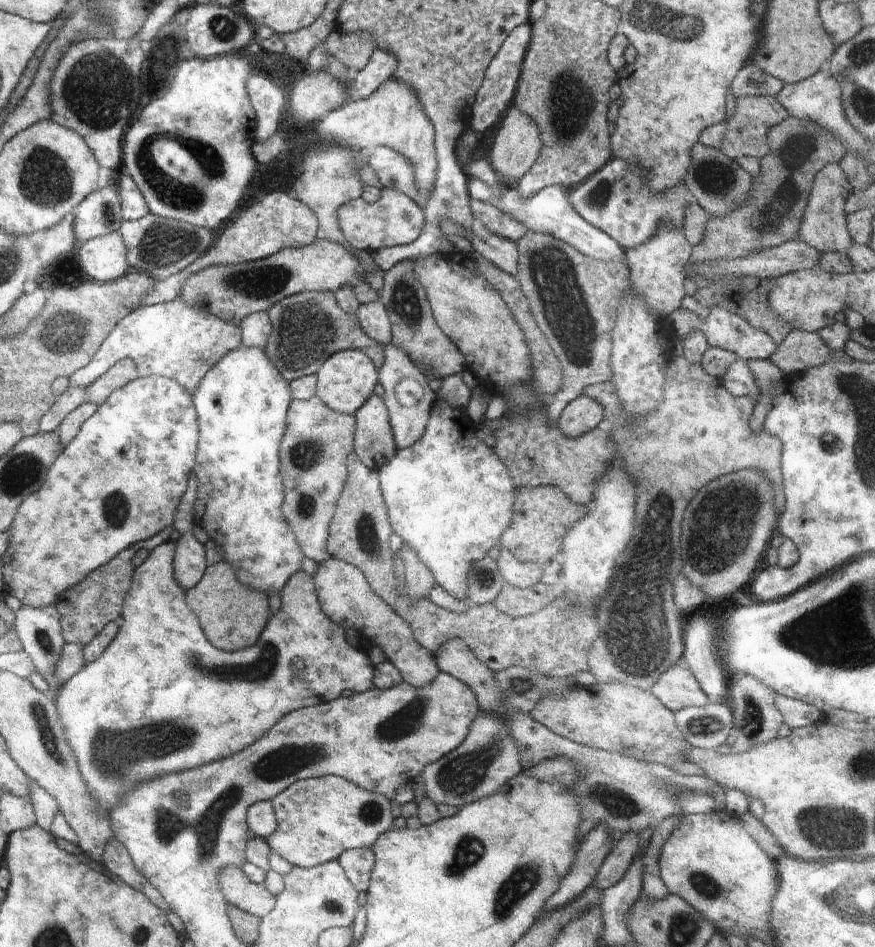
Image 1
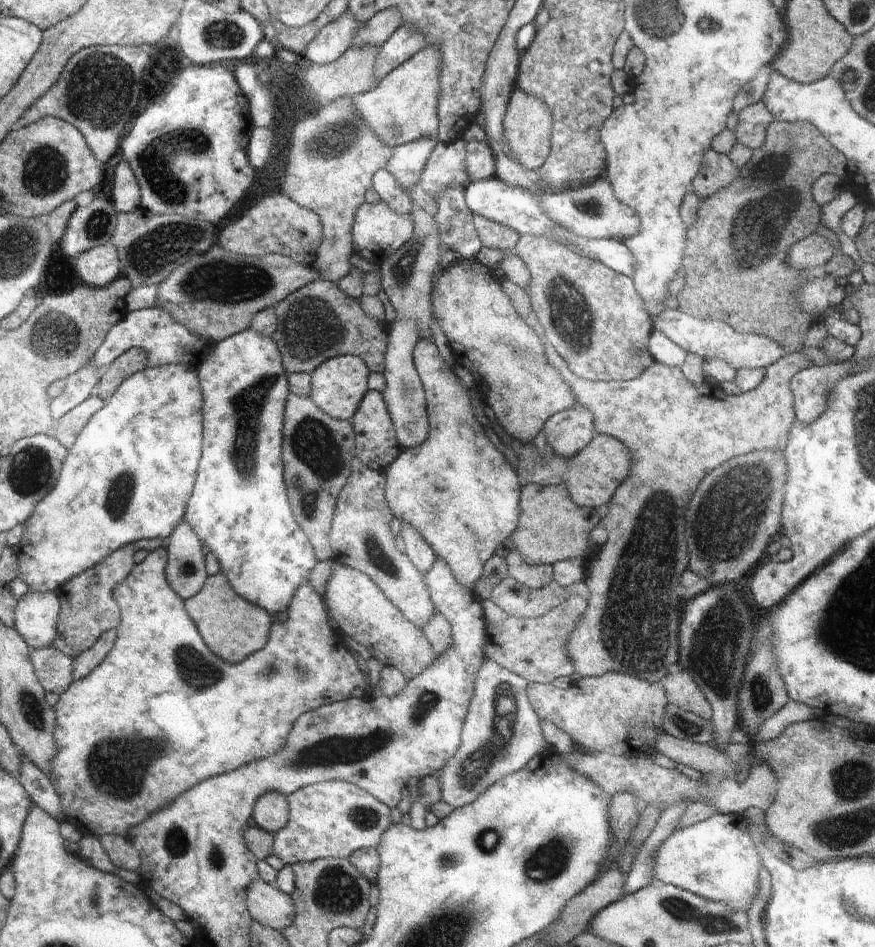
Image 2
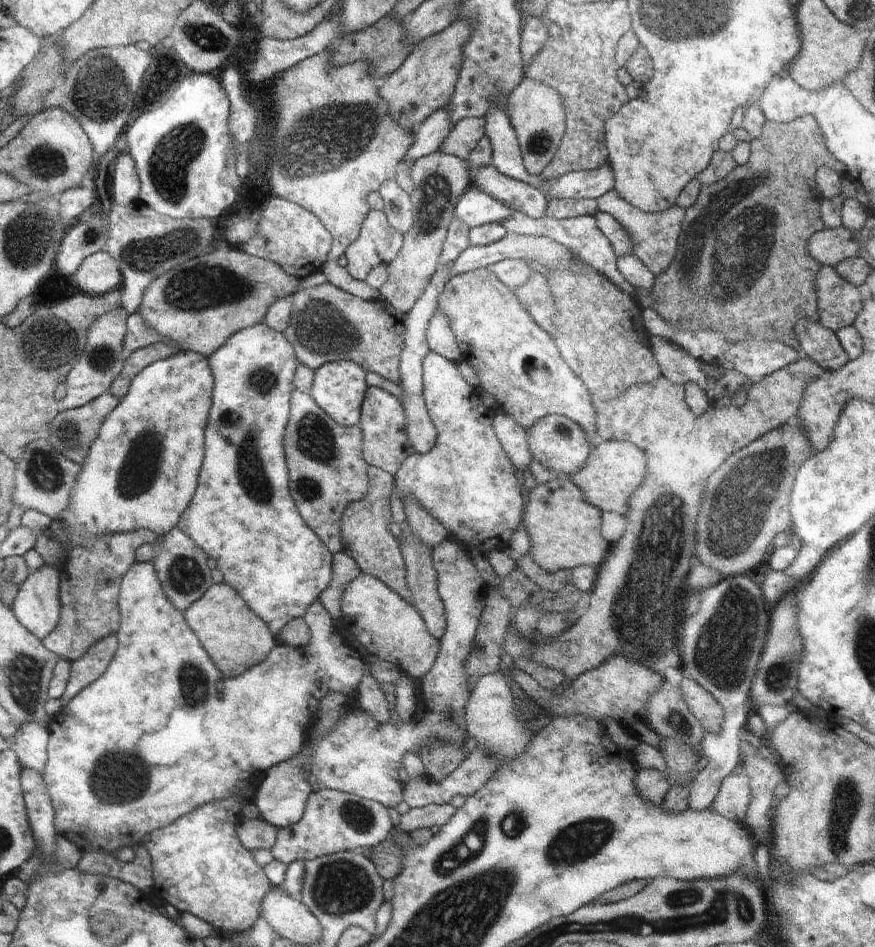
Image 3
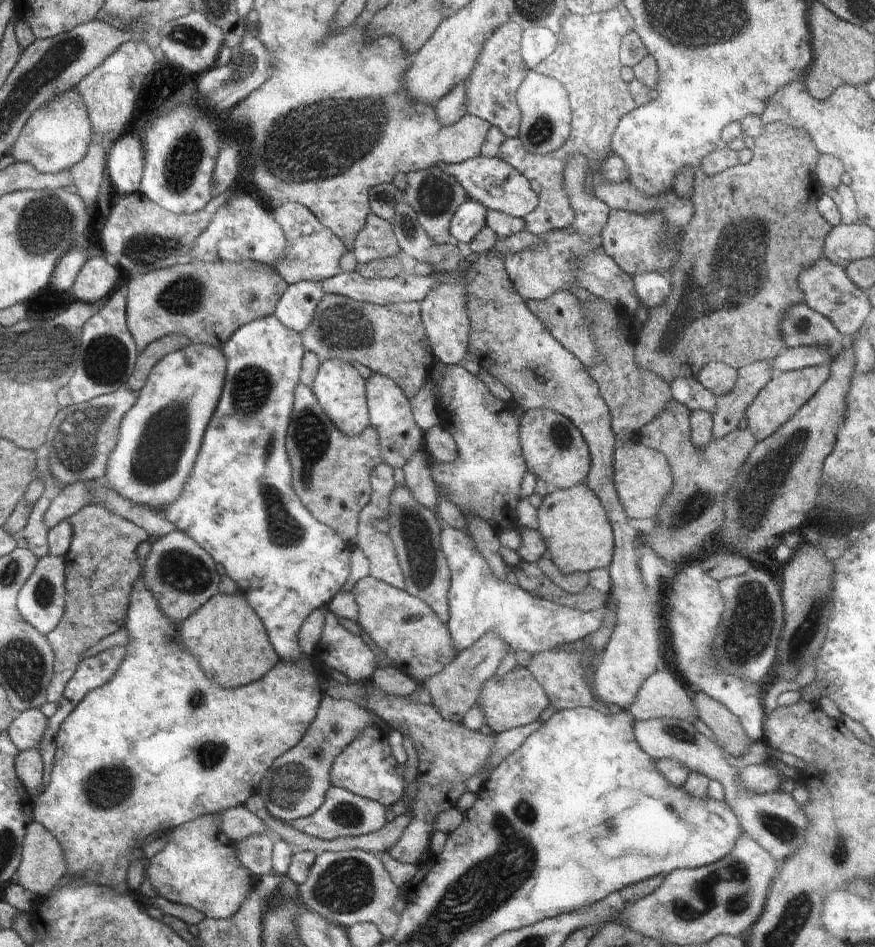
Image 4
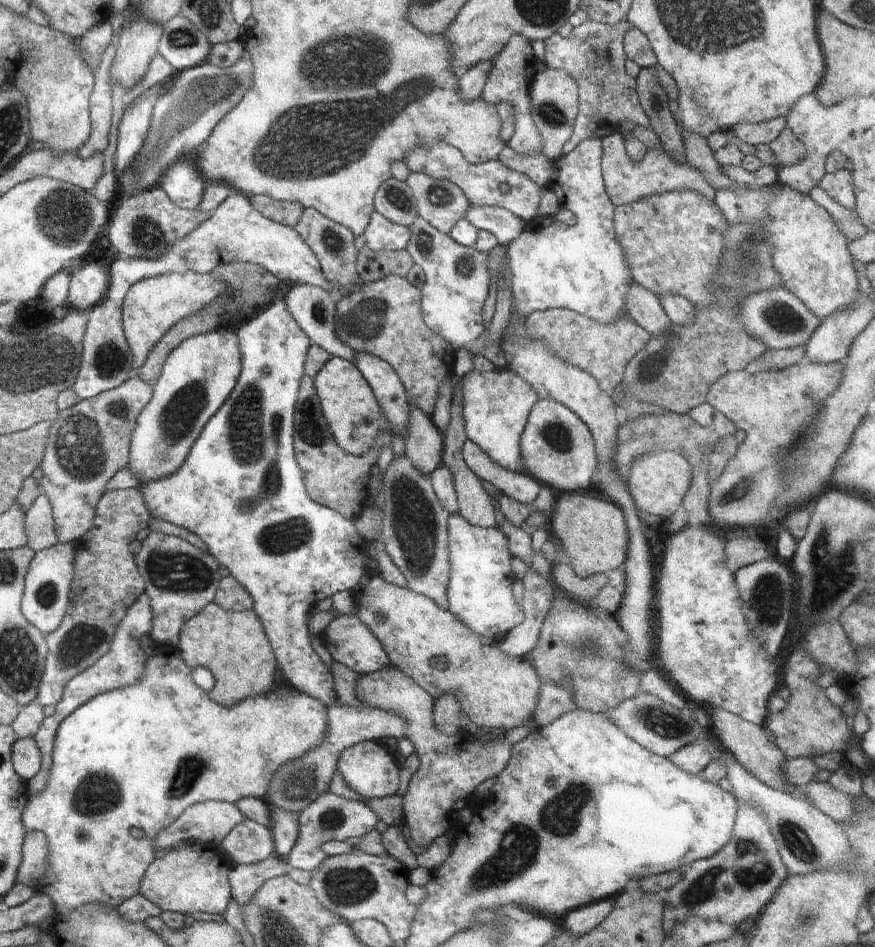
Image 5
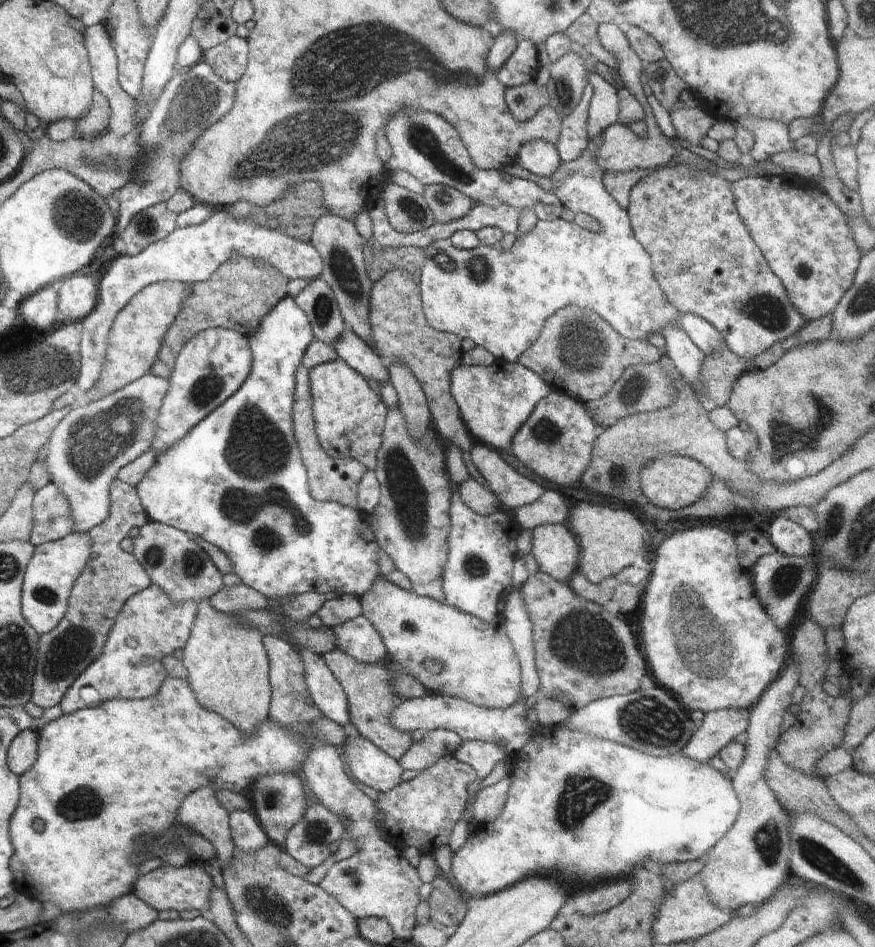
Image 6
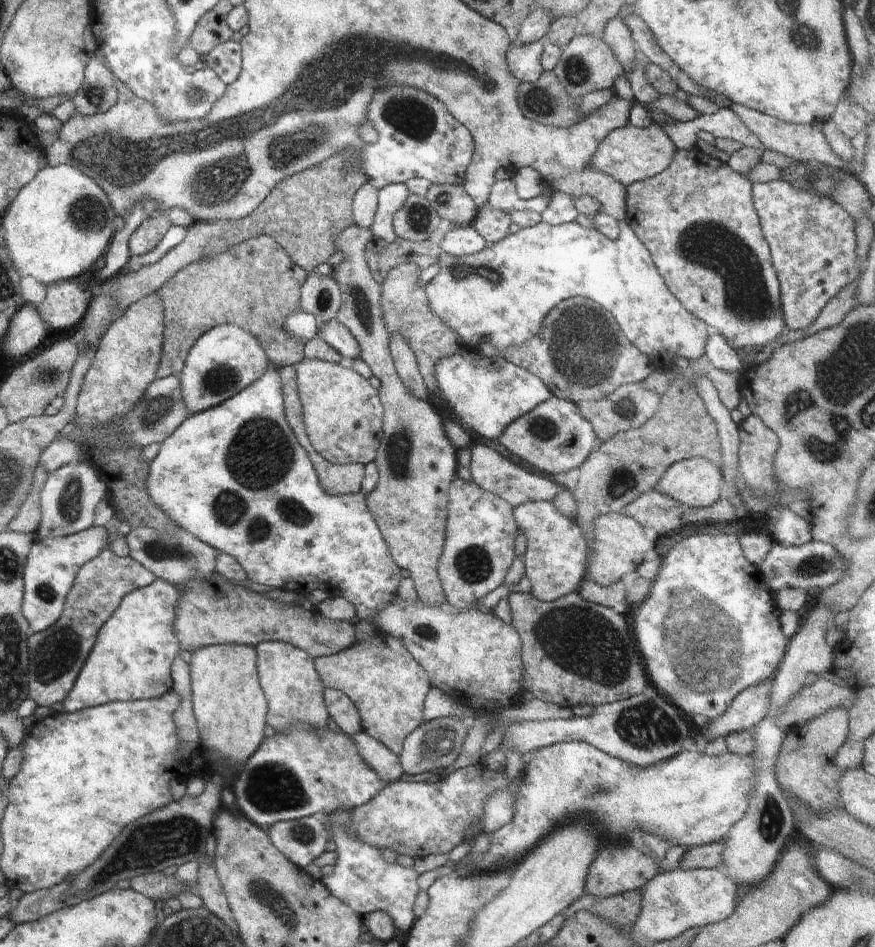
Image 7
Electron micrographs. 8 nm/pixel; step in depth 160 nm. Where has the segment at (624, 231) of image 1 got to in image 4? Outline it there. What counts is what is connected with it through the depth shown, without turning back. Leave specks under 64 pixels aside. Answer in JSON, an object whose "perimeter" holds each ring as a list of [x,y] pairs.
{"perimeter":[[[478,155],[461,163],[439,162],[435,166],[455,178],[462,185],[468,198],[478,201],[487,210],[500,211],[511,217],[523,219],[539,205],[539,197],[530,187],[529,180],[516,168],[498,157]]]}

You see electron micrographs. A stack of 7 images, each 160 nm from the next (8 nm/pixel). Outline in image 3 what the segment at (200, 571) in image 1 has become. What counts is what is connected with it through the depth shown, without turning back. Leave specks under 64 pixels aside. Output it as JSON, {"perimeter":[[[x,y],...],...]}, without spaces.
{"perimeter":[[[177,526],[164,535],[164,541],[156,547],[151,563],[156,569],[165,595],[179,611],[185,611],[196,600],[200,600],[213,583],[211,569],[208,567],[208,555]]]}

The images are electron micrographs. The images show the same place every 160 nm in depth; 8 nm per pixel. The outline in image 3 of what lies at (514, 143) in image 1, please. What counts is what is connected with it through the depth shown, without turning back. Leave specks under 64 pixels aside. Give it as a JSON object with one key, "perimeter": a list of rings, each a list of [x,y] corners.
{"perimeter":[[[524,77],[509,94],[506,106],[524,166],[530,175],[540,175],[557,154],[566,132],[566,115],[560,96],[543,82]]]}

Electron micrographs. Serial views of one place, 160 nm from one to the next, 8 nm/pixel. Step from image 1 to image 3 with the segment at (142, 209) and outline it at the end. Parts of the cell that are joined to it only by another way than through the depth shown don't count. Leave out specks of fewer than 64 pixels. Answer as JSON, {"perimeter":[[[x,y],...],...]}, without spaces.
{"perimeter":[[[124,151],[118,156],[114,164],[112,176],[111,203],[127,205],[139,198],[140,181],[134,159]]]}

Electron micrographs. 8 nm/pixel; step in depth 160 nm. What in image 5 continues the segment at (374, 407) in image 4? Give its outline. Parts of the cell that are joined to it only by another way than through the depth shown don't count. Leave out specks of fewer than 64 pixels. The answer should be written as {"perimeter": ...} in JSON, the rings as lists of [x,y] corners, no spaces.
{"perimeter":[[[357,353],[353,363],[375,394],[391,432],[397,430],[404,436],[410,400],[396,371],[385,360],[368,353]]]}

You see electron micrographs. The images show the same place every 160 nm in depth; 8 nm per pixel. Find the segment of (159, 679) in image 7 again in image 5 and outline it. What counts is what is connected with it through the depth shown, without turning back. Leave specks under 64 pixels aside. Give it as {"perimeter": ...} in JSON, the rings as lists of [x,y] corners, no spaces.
{"perimeter":[[[142,593],[133,605],[128,607],[124,618],[115,627],[115,634],[111,640],[108,652],[103,654],[92,666],[89,666],[84,672],[77,674],[71,681],[66,683],[62,700],[55,706],[55,712],[51,717],[46,717],[40,728],[36,731],[33,739],[41,752],[41,769],[38,774],[33,775],[27,780],[27,788],[30,795],[46,789],[49,781],[49,770],[52,762],[53,742],[60,726],[60,723],[70,716],[78,707],[86,704],[95,696],[131,687],[141,683],[144,680],[146,661],[149,657],[140,646],[140,638],[150,635],[153,628],[154,613],[150,606],[150,599],[146,593]]]}

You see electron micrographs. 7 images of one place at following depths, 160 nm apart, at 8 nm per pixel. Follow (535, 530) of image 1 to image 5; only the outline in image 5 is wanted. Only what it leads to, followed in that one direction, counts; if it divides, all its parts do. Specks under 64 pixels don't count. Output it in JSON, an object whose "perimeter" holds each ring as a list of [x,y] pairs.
{"perimeter":[[[565,493],[555,504],[547,527],[554,537],[558,537],[565,561],[580,578],[604,575],[609,570],[624,566],[626,562],[629,543],[627,522],[615,504],[587,494]]]}

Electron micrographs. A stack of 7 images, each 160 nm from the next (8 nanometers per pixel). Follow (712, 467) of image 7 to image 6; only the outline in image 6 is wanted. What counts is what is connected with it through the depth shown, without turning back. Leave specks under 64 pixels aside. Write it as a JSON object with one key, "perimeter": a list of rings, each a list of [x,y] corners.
{"perimeter":[[[662,455],[641,470],[639,479],[641,491],[650,504],[659,509],[677,511],[700,500],[713,479],[713,475],[697,460],[678,455]]]}

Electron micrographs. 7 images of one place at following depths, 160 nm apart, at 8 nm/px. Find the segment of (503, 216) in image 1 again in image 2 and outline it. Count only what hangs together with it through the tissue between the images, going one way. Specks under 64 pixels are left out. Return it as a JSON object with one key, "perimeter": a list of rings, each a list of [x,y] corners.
{"perimeter":[[[473,215],[473,223],[482,246],[486,248],[513,249],[520,238],[512,228],[492,222],[480,215]]]}

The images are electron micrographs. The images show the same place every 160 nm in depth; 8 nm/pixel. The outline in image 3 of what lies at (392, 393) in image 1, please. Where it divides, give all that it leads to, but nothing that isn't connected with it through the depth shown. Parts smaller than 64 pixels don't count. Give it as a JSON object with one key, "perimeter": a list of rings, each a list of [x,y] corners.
{"perimeter":[[[452,263],[439,264],[436,272],[431,276],[426,290],[403,316],[401,321],[404,327],[404,342],[399,358],[399,373],[401,374],[400,388],[403,390],[403,398],[400,400],[407,418],[407,435],[416,453],[424,454],[430,452],[437,441],[437,430],[430,418],[425,398],[423,397],[423,360],[429,353],[427,326],[435,310],[438,308],[438,297],[444,290],[445,284],[449,281],[449,268],[451,266]]]}

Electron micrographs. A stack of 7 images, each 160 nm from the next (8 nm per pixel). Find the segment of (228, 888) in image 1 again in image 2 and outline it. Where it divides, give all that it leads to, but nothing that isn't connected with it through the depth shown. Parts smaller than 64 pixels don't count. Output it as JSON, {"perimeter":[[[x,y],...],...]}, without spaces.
{"perimeter":[[[262,879],[247,887],[246,902],[253,920],[264,926],[283,931],[293,923],[295,904],[292,896]]]}

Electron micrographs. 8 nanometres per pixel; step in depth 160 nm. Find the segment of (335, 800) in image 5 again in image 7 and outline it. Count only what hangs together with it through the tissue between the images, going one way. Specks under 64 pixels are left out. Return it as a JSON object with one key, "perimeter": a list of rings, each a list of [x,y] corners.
{"perimeter":[[[317,814],[274,823],[266,832],[270,842],[301,869],[327,850],[328,830]]]}

